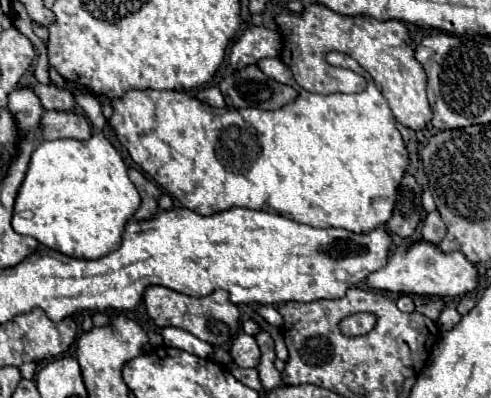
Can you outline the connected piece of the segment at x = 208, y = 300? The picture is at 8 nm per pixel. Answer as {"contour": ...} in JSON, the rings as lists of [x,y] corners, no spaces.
{"contour":[[[150,286],[144,292],[144,304],[148,310],[148,316],[156,322],[156,326],[164,328],[164,326],[176,326],[182,330],[188,330],[190,334],[194,334],[196,338],[212,344],[212,346],[222,346],[226,342],[230,342],[232,338],[236,338],[238,334],[238,318],[240,312],[236,308],[236,304],[230,302],[228,294],[224,294],[224,290],[216,290],[204,298],[192,298],[174,290],[168,290],[164,286]]]}

